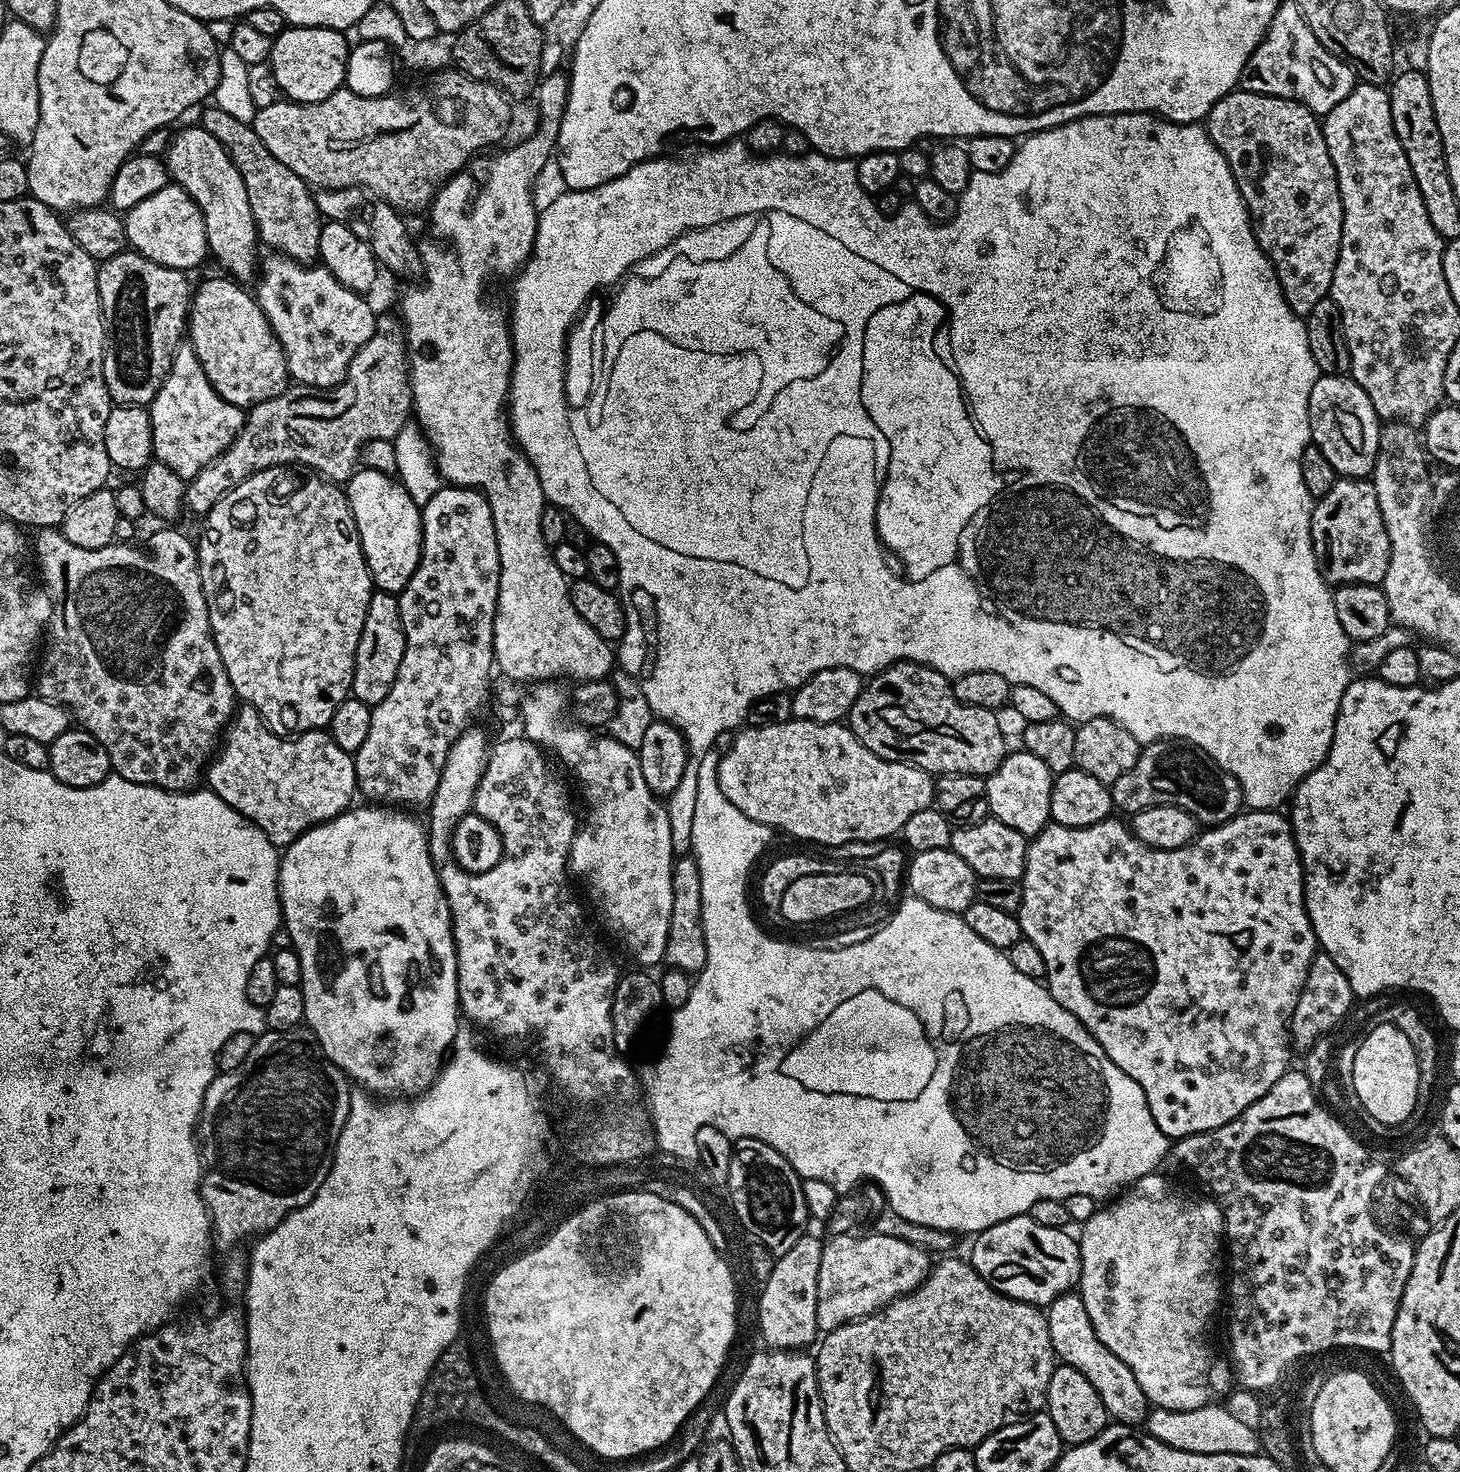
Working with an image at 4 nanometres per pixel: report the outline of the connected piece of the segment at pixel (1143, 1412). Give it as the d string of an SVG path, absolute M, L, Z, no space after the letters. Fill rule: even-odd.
M1075 1291L1062 1294L1055 1302L1047 1305L1046 1315L1048 1329L1050 1330L1050 1342L1052 1349L1056 1351L1056 1359L1060 1364L1068 1364L1102 1398L1102 1406L1106 1406L1109 1417L1117 1424L1129 1426L1143 1425L1147 1421L1150 1405L1146 1394L1142 1394L1142 1386L1138 1386L1138 1378L1130 1371L1130 1366L1114 1354L1114 1350L1106 1350L1102 1346L1102 1338L1094 1334L1094 1326L1090 1322L1090 1314L1086 1314L1086 1306L1082 1298Z

